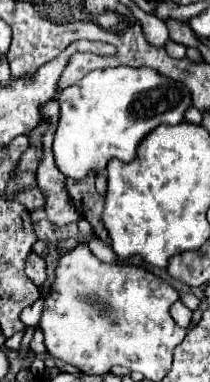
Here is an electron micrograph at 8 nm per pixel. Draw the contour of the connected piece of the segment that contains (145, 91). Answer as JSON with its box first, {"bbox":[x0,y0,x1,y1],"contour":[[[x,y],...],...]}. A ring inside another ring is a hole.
{"bbox":[54,68,190,182],"contour":[[[100,68],[78,84],[60,92],[60,122],[54,136],[56,168],[82,182],[88,174],[100,174],[112,158],[132,160],[140,140],[160,124],[180,124],[188,110],[190,92],[180,82],[162,78],[150,68]]]}

